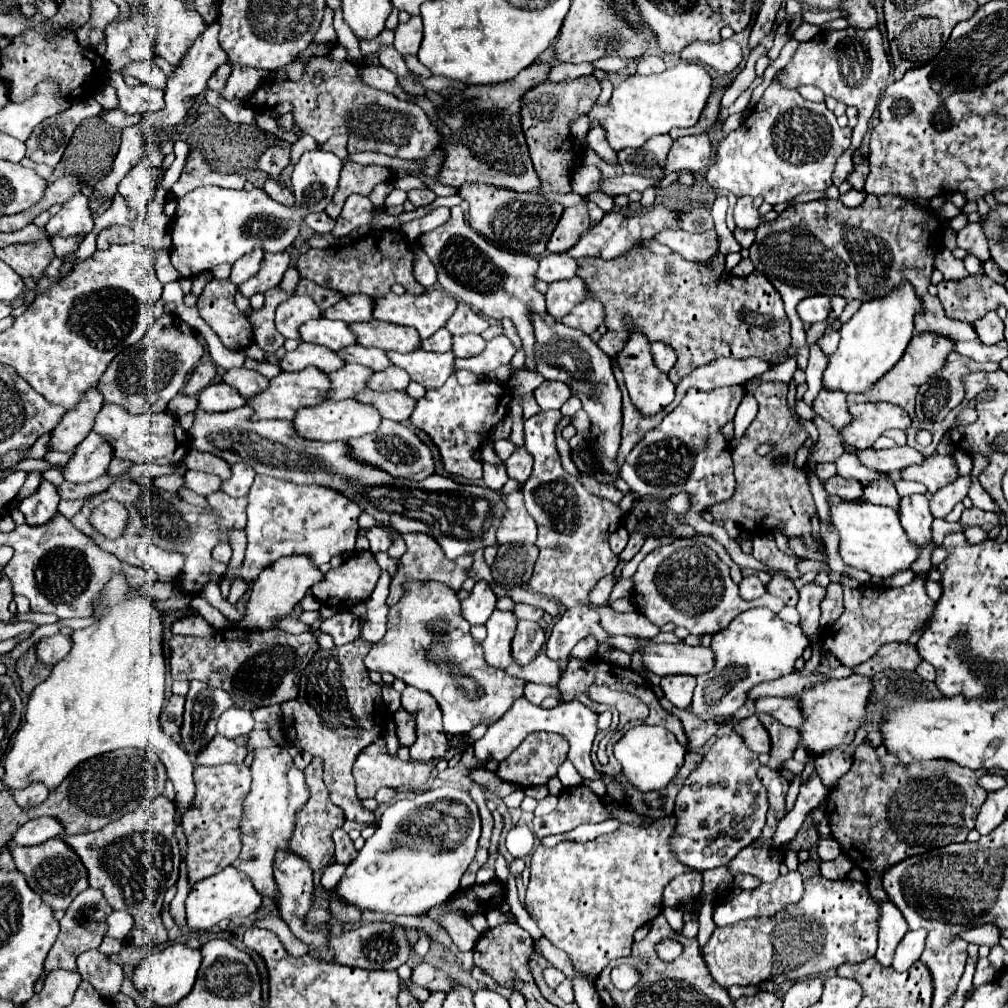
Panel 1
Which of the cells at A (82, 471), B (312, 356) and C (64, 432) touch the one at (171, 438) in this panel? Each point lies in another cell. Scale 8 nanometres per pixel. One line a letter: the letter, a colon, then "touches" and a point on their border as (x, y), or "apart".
A: touches (105, 440)
B: apart
C: touches (95, 417)

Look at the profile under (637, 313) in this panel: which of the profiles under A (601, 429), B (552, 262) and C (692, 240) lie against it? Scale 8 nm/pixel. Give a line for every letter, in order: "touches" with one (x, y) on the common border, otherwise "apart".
A: touches (604, 351)
B: touches (577, 267)
C: touches (694, 260)

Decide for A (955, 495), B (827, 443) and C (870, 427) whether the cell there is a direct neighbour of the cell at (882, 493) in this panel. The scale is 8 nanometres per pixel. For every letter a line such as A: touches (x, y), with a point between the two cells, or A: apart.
A: apart
B: apart
C: apart

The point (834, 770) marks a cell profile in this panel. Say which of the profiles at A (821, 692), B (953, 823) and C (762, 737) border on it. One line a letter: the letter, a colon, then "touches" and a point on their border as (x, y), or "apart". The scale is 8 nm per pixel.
A: touches (829, 750)
B: touches (844, 774)
C: apart

